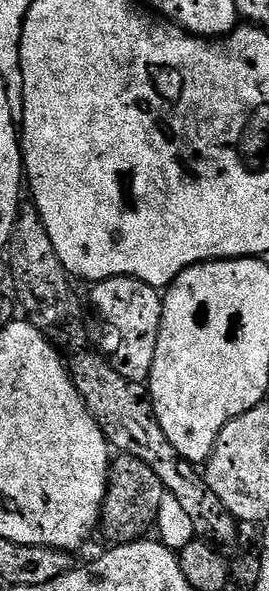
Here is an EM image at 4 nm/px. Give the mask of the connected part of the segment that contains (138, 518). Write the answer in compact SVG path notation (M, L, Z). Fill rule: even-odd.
M118 453L113 458L110 467L110 484L106 495L106 504L104 506L104 516L100 522L100 533L110 540L114 545L127 545L129 541L136 541L147 536L146 533L155 528L158 512L160 511L160 499L164 499L166 488L160 483L156 471L148 467L141 459L136 459L127 453Z

